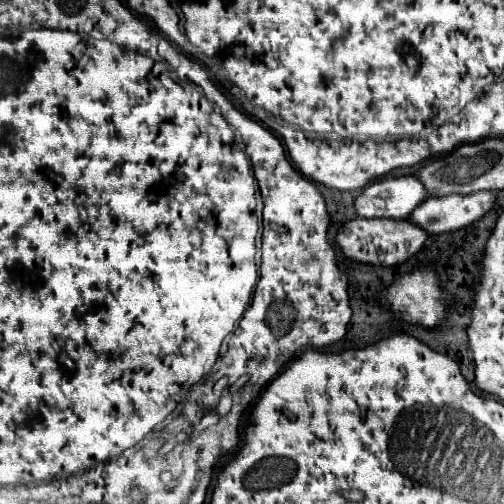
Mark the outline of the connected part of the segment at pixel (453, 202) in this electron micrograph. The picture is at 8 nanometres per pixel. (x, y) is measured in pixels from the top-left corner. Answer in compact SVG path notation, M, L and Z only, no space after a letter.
M476 191L470 195L446 195L432 197L420 205L410 221L426 229L428 233L448 233L472 225L484 213L494 209L498 191Z

